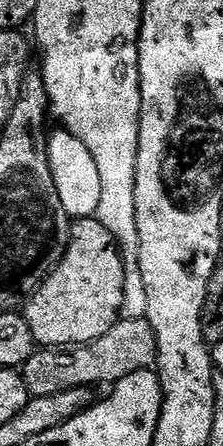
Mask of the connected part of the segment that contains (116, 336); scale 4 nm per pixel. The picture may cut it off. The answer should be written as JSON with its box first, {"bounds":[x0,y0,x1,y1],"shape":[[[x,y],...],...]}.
{"bounds":[21,319,157,397],"shape":[[[116,319],[115,324],[91,344],[80,344],[66,350],[36,350],[23,364],[21,375],[28,397],[61,394],[74,388],[94,389],[95,384],[114,386],[129,374],[146,372],[154,365],[157,342],[151,323],[139,320]]]}

